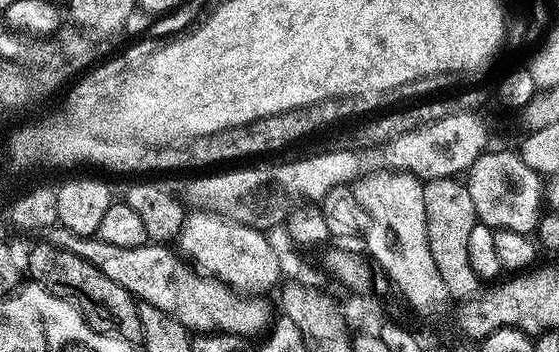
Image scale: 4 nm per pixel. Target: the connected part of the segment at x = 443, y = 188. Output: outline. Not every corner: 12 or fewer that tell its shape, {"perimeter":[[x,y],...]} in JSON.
{"perimeter":[[423,185],[427,240],[450,299],[470,300],[483,282],[467,260],[478,225],[468,185]]}

